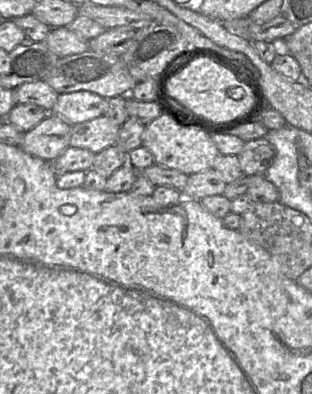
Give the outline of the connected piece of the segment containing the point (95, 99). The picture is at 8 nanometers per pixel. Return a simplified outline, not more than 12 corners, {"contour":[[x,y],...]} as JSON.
{"contour":[[59,94],[51,110],[71,126],[104,116],[108,99]]}

